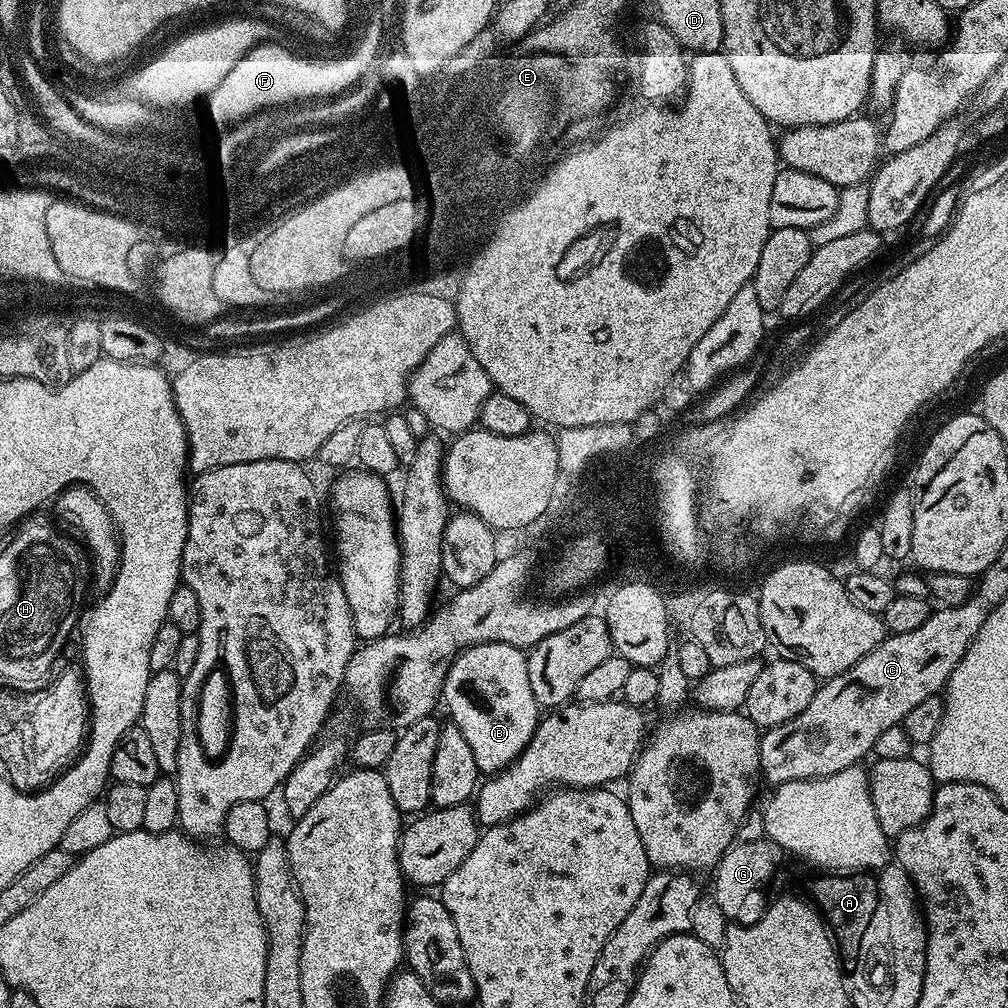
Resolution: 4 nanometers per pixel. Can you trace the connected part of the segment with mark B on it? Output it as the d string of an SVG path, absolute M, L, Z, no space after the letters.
M505 644L465 648L446 674L442 704L448 707L447 719L462 730L482 774L501 772L519 758L542 719L540 703L530 690L527 655Z

